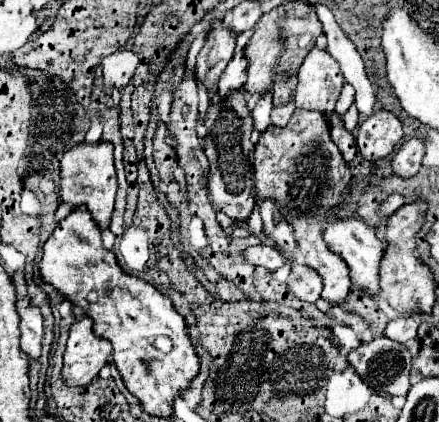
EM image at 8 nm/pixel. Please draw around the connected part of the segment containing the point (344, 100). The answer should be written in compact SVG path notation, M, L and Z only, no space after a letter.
M346 82L344 86L342 86L342 92L340 92L340 96L338 96L338 100L336 100L336 112L342 116L348 108L350 108L350 104L352 104L352 100L354 100L354 88Z

